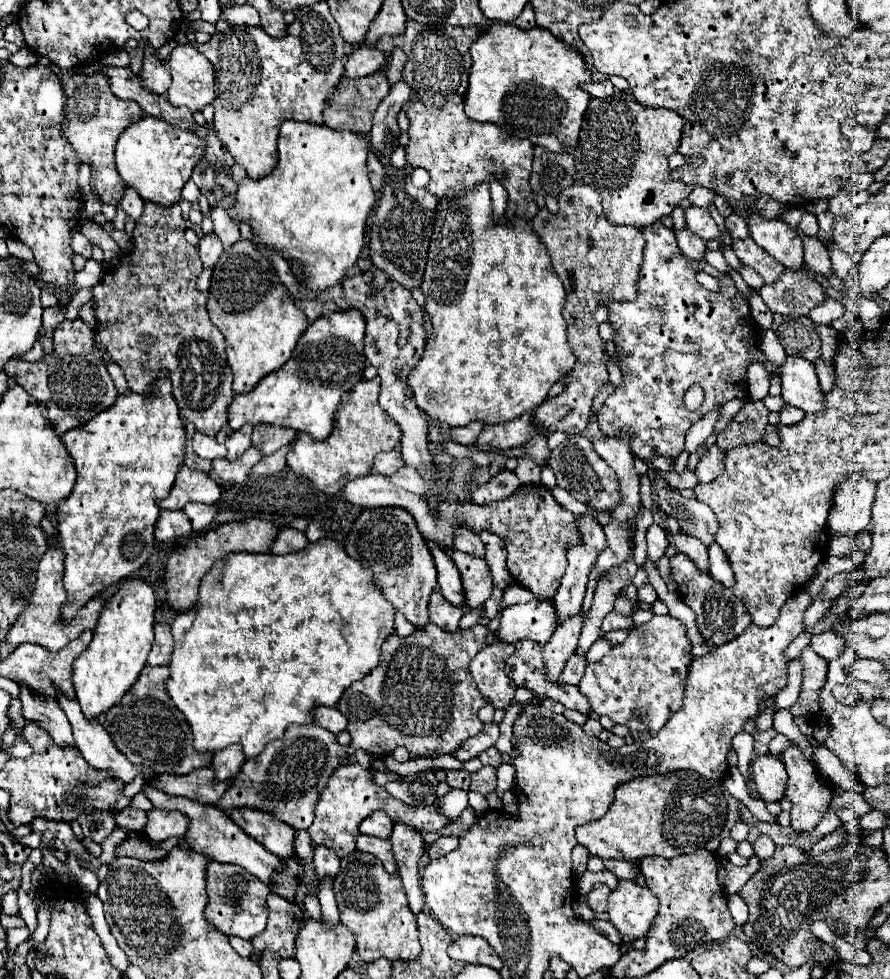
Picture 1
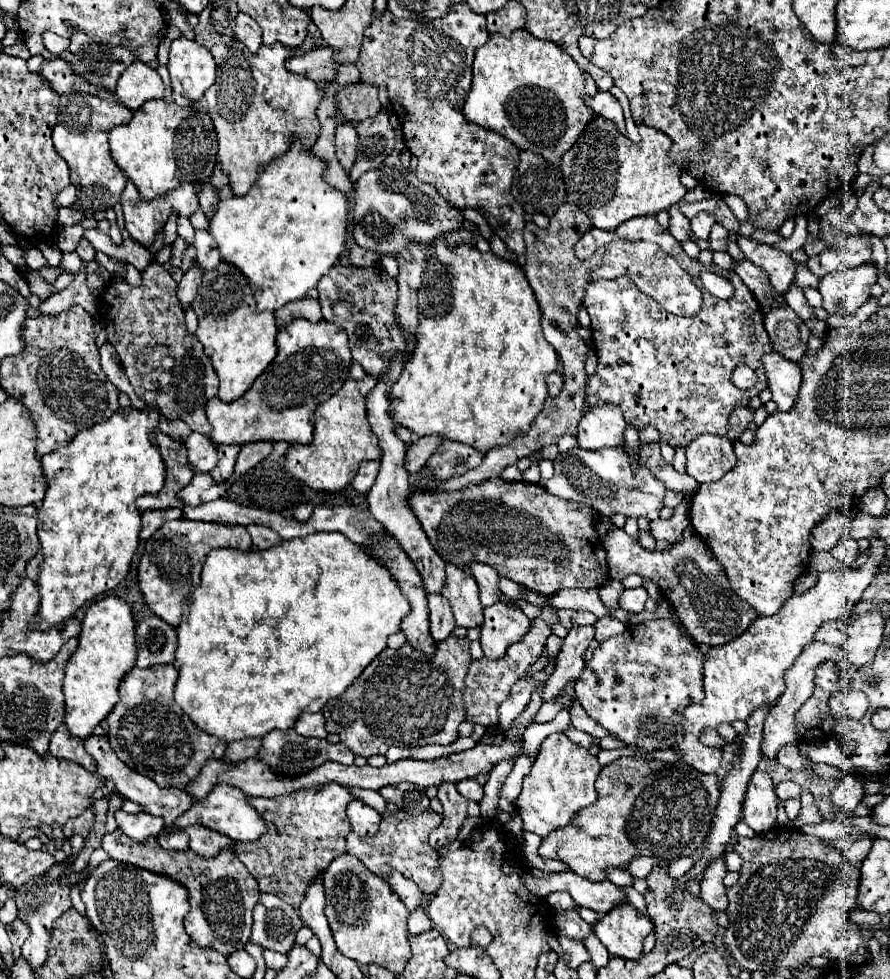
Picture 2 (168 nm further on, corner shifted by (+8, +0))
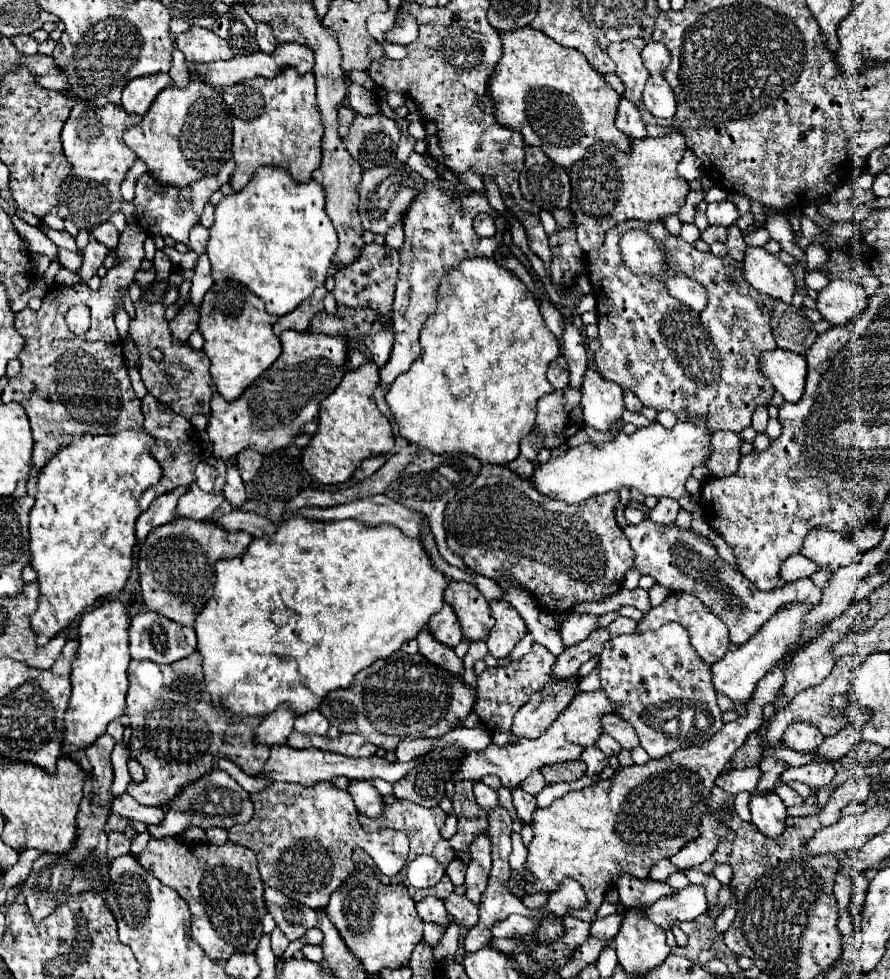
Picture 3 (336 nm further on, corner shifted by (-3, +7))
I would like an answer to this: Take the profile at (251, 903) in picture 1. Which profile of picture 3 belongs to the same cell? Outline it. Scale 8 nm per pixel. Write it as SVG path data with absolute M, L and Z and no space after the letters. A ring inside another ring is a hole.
M151 837L149 843L147 843L147 847L137 855L137 859L139 859L139 863L147 871L151 871L153 875L157 875L159 881L163 881L165 885L173 887L187 901L187 905L191 909L191 939L197 941L203 947L203 951L207 951L207 955L211 959L229 959L233 953L253 953L255 951L255 947L259 943L259 937L263 935L261 921L263 921L267 909L265 909L265 903L263 903L263 889L265 889L265 885L261 881L261 875L259 875L259 869L257 869L257 859L255 859L255 853L251 849L247 849L247 847L239 845L239 843L231 843L231 841L227 841L225 845L219 847L219 845L213 845L213 843L179 843L175 837L161 837L161 839Z

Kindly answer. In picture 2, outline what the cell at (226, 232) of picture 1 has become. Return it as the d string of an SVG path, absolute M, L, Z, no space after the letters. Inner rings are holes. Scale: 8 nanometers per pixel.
M292 142L292 150L288 150L282 158L272 160L268 166L264 166L258 172L256 182L250 186L246 196L232 196L226 200L220 200L208 230L198 230L194 238L194 264L202 270L214 270L222 258L222 262L228 262L236 266L250 282L252 294L256 300L256 308L260 312L264 310L278 310L288 302L300 300L306 296L310 288L318 286L318 280L328 274L328 270L336 264L338 256L344 250L346 242L346 226L348 226L348 198L334 190L332 186L324 184L320 178L324 170L322 162L316 162L312 152L304 152L300 142Z

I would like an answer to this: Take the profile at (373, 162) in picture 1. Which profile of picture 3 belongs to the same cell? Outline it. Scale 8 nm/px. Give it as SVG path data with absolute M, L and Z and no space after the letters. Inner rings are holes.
M339 107L339 135L343 139L349 135L353 119L355 119L355 113L349 107Z

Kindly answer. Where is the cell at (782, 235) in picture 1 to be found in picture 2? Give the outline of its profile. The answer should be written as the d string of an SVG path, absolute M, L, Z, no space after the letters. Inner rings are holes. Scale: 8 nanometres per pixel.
M738 236L738 246L746 256L746 260L760 266L768 274L772 292L776 296L784 296L796 274L792 258L780 250L774 250L772 246L756 244L748 236Z

